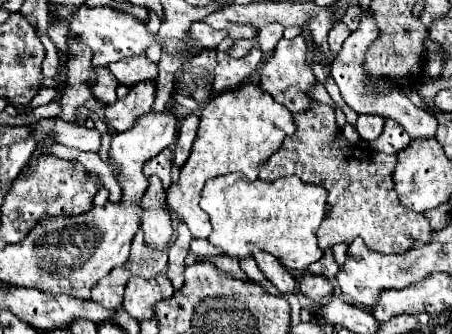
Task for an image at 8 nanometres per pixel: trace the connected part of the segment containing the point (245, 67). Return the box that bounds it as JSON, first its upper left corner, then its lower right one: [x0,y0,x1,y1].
[213,37,263,91]

